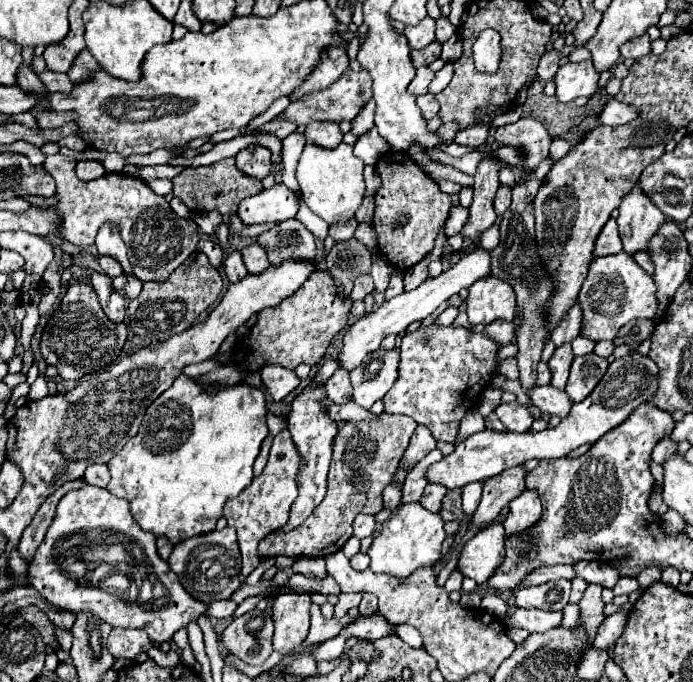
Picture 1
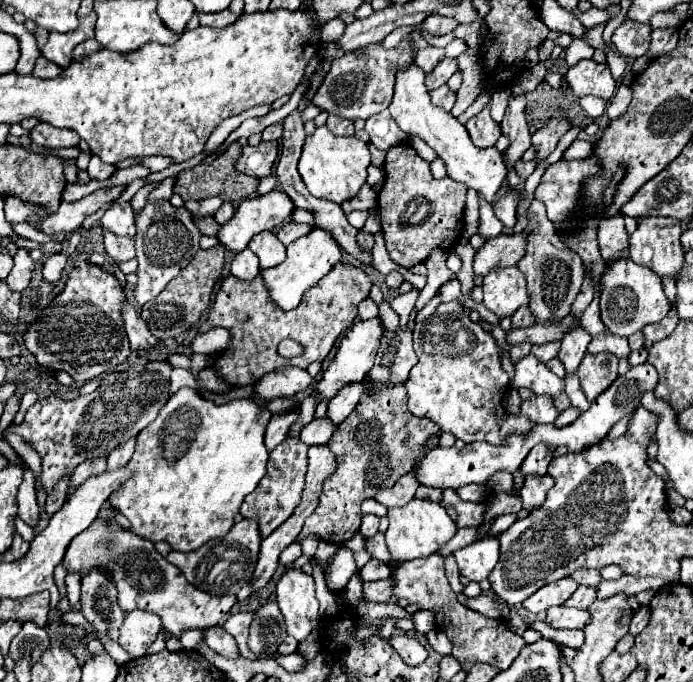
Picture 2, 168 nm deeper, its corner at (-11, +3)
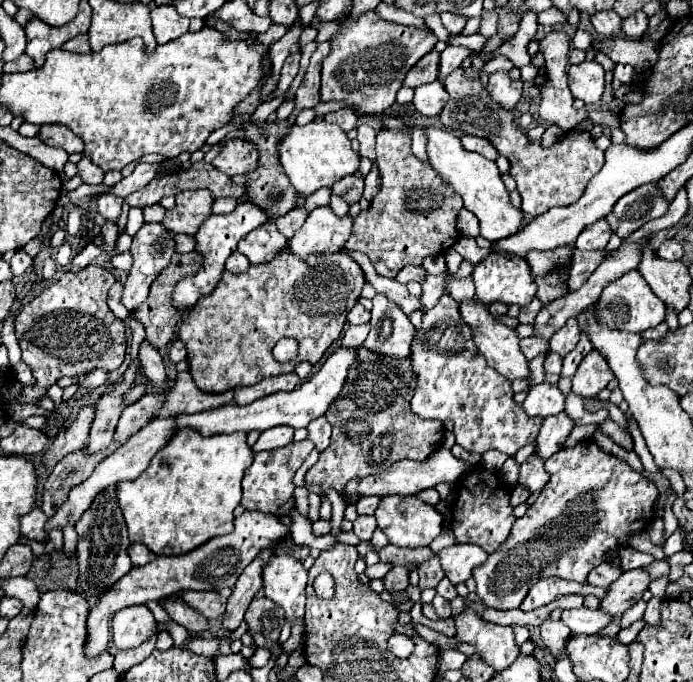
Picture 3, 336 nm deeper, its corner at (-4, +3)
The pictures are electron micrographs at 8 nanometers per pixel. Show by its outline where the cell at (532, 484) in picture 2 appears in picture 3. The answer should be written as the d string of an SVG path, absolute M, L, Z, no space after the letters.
M531 454L519 472L519 484L523 484L529 492L539 492L549 482L549 474L545 470L545 460L537 454Z

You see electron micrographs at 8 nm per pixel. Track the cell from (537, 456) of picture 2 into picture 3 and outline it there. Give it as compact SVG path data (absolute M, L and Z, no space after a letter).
M559 412L559 416L549 416L543 422L543 428L537 436L537 454L545 460L549 456L553 456L555 452L559 452L567 440L567 436L571 434L575 426L575 420L571 420L567 416L567 412Z

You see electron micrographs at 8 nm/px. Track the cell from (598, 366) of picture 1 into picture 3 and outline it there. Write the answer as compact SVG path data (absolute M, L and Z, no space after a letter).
M591 350L573 376L573 392L583 398L597 396L611 380L613 372L609 370L605 358L597 350Z

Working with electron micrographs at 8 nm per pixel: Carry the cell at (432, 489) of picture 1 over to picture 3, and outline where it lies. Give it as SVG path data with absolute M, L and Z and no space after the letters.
M481 465L474 467L465 476L461 486L457 486L457 496L451 504L453 514L453 534L455 544L477 544L487 554L493 554L501 542L507 540L513 522L517 520L513 514L513 506L509 504L511 490L503 484L501 476L497 472L490 472Z

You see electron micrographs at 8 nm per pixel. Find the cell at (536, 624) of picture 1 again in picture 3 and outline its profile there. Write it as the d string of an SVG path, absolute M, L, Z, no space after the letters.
M577 608L577 610L563 610L561 614L563 624L569 626L571 634L599 634L607 624L611 622L611 616L607 612L589 610L589 608Z

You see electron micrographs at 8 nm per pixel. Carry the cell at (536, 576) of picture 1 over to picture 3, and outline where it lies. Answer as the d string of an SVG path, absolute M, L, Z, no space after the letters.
M605 562L605 564L599 564L597 568L593 568L591 570L591 574L587 576L587 582L591 584L591 586L603 586L603 588L607 588L613 580L617 580L617 576L621 576L623 574L623 570L621 570L621 566L615 566L615 564L611 564L611 562Z

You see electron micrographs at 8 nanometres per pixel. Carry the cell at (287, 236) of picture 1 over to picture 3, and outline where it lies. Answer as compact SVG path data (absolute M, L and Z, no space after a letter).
M297 206L289 214L285 214L283 218L279 218L275 224L277 224L279 232L289 240L303 226L303 222L305 222L307 216L309 216L309 212L305 210L305 206Z

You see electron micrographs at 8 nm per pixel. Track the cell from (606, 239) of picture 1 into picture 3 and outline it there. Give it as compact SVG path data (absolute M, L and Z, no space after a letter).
M601 218L601 220L593 222L591 226L587 226L579 234L579 238L575 242L575 248L577 250L603 250L607 246L609 238L611 238L611 228L605 222L605 218Z

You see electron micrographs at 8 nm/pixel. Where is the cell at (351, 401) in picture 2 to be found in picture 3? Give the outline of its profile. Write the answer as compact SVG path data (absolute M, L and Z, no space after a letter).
M321 416L321 418L313 420L307 426L307 430L309 430L309 440L313 440L315 442L315 448L319 452L323 452L329 446L329 438L331 438L331 424L327 422L327 418Z

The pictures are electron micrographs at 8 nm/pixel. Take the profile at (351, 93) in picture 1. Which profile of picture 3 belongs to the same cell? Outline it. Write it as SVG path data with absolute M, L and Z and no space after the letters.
M375 10L363 12L359 18L339 16L341 30L329 38L331 52L323 60L321 102L347 100L363 114L383 114L395 104L395 94L403 86L405 74L435 48L437 36L427 28L401 26L387 22Z

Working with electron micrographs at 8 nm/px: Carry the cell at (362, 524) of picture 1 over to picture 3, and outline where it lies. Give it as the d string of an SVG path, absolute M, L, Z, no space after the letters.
M359 516L359 518L353 522L353 532L355 532L361 540L365 540L365 542L371 540L375 528L377 528L375 516Z

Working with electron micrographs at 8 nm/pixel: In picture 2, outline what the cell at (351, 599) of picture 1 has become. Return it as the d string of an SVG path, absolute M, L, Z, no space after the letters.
M376 580L376 582L364 582L362 586L364 600L370 602L386 602L392 596L392 580Z

